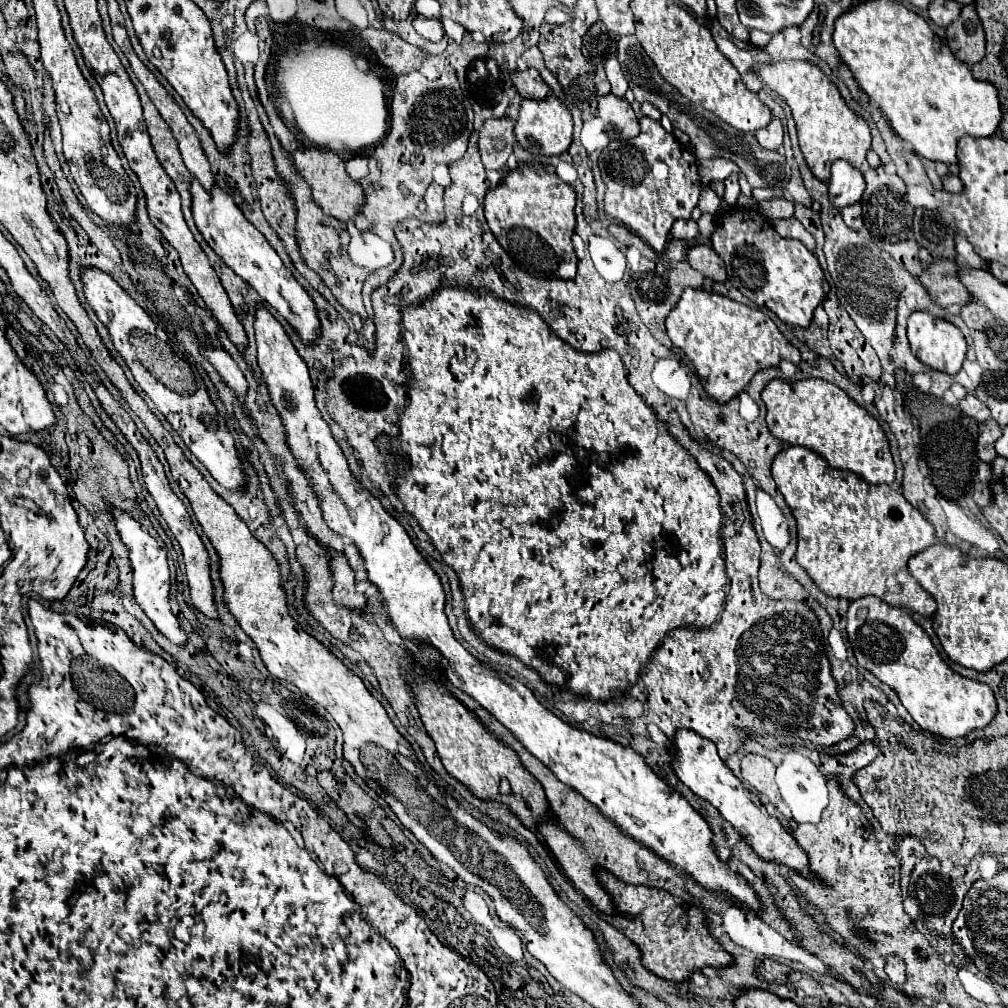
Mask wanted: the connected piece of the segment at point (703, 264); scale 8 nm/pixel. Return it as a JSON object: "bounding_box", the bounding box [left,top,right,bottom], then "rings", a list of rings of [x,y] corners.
{"bounding_box":[686,245,726,281],"rings":[[[694,245],[688,249],[686,259],[696,271],[700,271],[704,277],[710,277],[712,281],[724,281],[726,279],[726,267],[712,247]]]}

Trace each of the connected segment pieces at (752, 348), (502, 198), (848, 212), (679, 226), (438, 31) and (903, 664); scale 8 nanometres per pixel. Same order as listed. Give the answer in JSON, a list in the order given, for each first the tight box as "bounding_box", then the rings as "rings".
[{"bounding_box":[666,287,800,403],"rings":[[[688,287],[682,293],[678,305],[668,313],[666,331],[672,343],[690,357],[708,395],[718,403],[728,403],[744,391],[760,369],[776,367],[782,359],[788,359],[794,365],[800,363],[800,351],[780,333],[764,311],[704,289]]]},{"bounding_box":[484,165,578,279],"rings":[[[524,165],[510,171],[500,185],[488,189],[484,199],[484,215],[498,243],[512,261],[538,279],[574,279],[578,257],[572,247],[576,191],[556,173],[548,173],[544,165]]]},{"bounding_box":[842,201,862,229],"rings":[[[860,201],[852,203],[852,205],[846,205],[842,209],[842,217],[844,217],[844,221],[846,221],[848,227],[860,229],[862,227],[862,205],[860,205]]]},{"bounding_box":[672,219,698,241],"rings":[[[678,219],[678,223],[674,223],[674,227],[672,227],[672,237],[676,237],[676,239],[690,241],[696,235],[698,235],[698,225],[694,219]]]},{"bounding_box":[412,15,444,41],"rings":[[[416,15],[412,19],[412,25],[414,29],[424,37],[424,39],[430,39],[430,41],[440,41],[444,37],[444,31],[442,31],[442,23],[440,19],[436,17],[424,17],[424,15]]]},{"bounding_box":[846,597,998,739],"rings":[[[862,597],[850,603],[846,631],[858,665],[890,685],[924,731],[956,739],[986,727],[994,719],[998,707],[990,685],[952,671],[940,657],[930,635],[908,615],[908,611],[892,607],[878,597]]]}]

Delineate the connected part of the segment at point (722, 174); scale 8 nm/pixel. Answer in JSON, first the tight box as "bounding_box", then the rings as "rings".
{"bounding_box":[698,157,740,185],"rings":[[[722,157],[700,159],[698,161],[698,171],[700,171],[700,179],[704,181],[704,185],[708,185],[712,181],[724,181],[730,173],[740,175],[738,165],[734,161],[730,161],[730,159],[722,159]]]}

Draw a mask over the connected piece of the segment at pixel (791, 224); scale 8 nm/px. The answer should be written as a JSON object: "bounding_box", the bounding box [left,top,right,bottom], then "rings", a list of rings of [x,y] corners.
{"bounding_box":[774,217,814,251],"rings":[[[790,217],[790,219],[778,219],[774,221],[774,229],[782,235],[782,237],[792,237],[798,239],[806,245],[806,249],[814,251],[814,237],[802,227],[802,223],[798,223],[798,219]]]}

